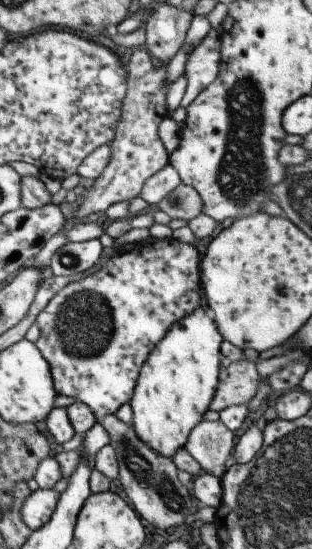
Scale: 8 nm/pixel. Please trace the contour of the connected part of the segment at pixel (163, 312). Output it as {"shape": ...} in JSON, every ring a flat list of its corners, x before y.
{"shape":[[148,236,139,242,130,244,130,246,132,248,112,255,99,270,91,275,69,282,64,288,61,288,37,314,34,322,39,326,39,337,34,344,48,363,54,390,58,395,72,396,76,401,87,404,87,407,94,413,95,422,100,416,114,415,122,404,129,402,142,363,154,348,154,344,170,330,172,322,178,322,178,318,184,318,186,314,190,314,192,310,196,310,200,306,200,276,198,276,198,258,200,255,194,245,178,242,171,236,162,240]]}

